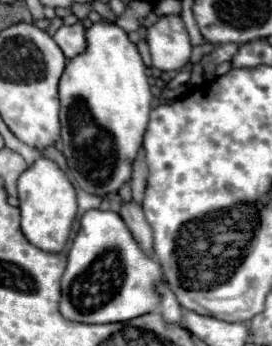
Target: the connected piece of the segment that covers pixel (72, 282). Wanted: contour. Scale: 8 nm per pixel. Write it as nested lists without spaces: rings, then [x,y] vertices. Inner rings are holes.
[[[91,209],[81,217],[79,233],[67,255],[59,311],[65,319],[77,323],[131,321],[157,309],[159,299],[155,299],[155,279],[163,279],[159,263],[143,255],[123,219],[113,211]]]

